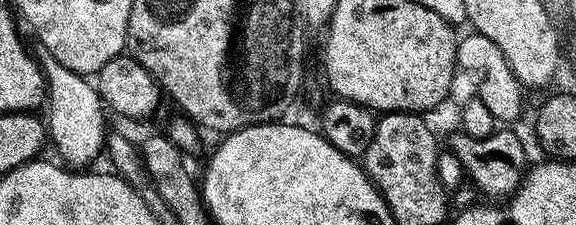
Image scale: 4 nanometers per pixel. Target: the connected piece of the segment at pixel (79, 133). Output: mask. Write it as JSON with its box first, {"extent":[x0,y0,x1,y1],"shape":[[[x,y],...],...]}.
{"extent":[37,47,109,169],"shape":[[[39,47],[37,62],[45,80],[46,125],[50,142],[55,142],[57,150],[63,154],[62,162],[75,169],[86,168],[86,163],[94,161],[104,150],[109,134],[107,119],[103,116],[105,104],[96,84],[90,78],[79,75],[73,69],[65,69],[49,53],[49,49]]]}

